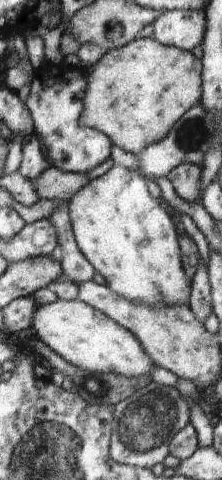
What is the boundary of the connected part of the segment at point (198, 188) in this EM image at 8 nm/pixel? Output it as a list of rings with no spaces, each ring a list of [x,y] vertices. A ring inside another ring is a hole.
[[[184,163],[178,165],[166,178],[180,198],[191,203],[199,201],[204,190],[202,167]]]

